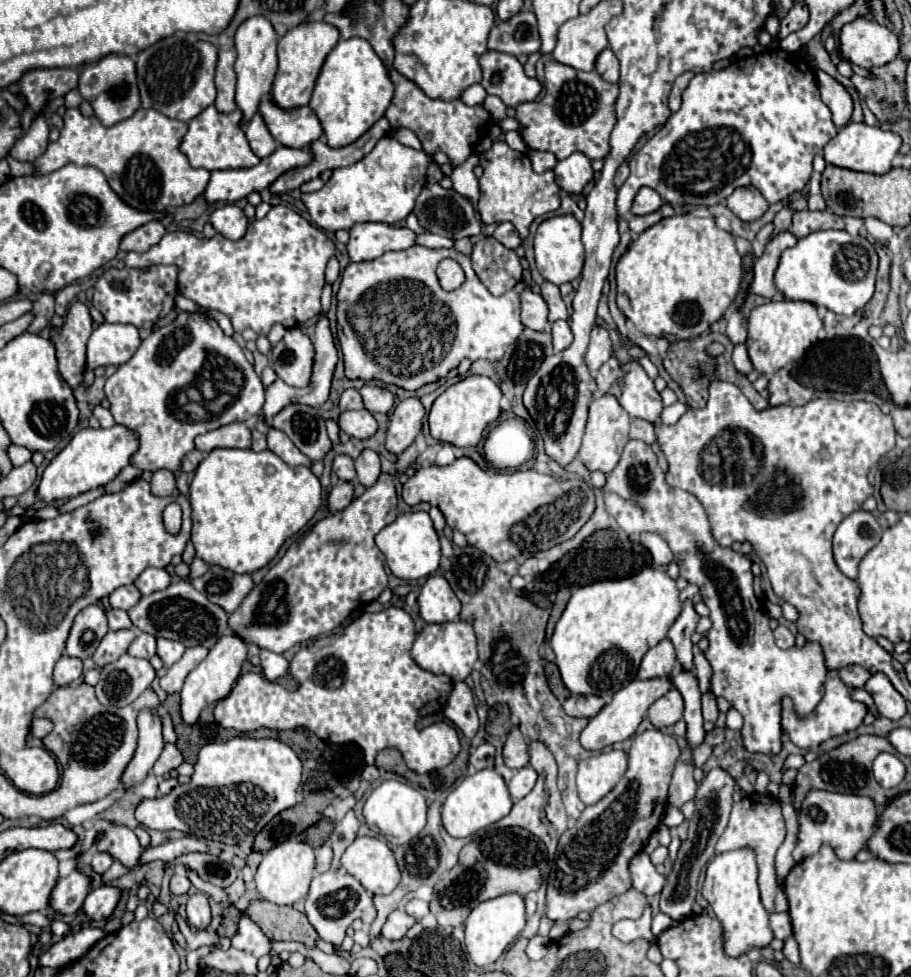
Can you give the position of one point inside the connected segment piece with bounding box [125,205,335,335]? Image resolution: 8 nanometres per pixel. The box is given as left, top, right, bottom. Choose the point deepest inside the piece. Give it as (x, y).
(275, 274)

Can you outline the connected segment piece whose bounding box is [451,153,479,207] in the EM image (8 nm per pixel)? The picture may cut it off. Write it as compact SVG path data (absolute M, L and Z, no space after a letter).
M473 153L463 165L455 167L453 173L451 173L451 179L453 179L453 189L457 193L461 193L463 197L469 197L469 201L473 201L473 207L479 199L479 183L477 183L477 177L473 173L473 167L479 163L479 155Z

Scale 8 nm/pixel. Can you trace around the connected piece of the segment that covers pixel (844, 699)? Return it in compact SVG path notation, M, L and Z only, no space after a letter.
M831 669L829 675L827 675L827 691L825 691L823 699L805 717L805 721L801 721L801 717L795 715L793 701L789 697L783 697L783 701L781 701L781 725L783 725L783 731L789 735L791 743L795 743L797 747L803 747L803 749L815 749L815 747L819 747L823 741L827 741L831 737L843 735L847 731L855 731L863 723L865 715L867 715L867 707L863 703L851 699L851 693L849 693L847 685L839 679L839 673L835 669Z

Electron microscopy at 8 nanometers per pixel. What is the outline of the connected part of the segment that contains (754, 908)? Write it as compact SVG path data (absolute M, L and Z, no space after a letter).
M737 849L715 855L707 867L701 893L723 925L723 949L729 957L741 957L755 947L769 947L773 941L773 931L769 927L769 913L763 909L759 899L757 863L751 849Z

